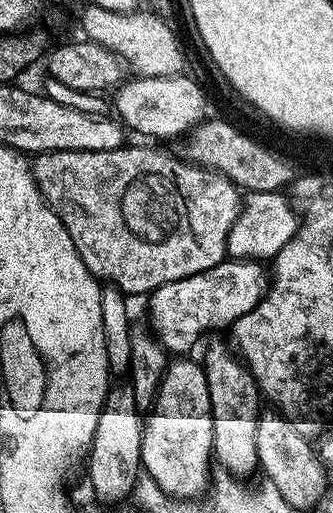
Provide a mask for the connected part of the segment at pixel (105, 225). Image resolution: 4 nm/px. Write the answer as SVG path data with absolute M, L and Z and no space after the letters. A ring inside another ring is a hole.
M128 144L124 148L113 151L53 151L52 153L38 154L31 161L31 174L41 195L47 201L47 206L59 216L65 231L69 231L85 267L100 282L114 285L125 295L132 295L131 293L150 295L154 289L165 283L173 283L177 279L185 279L189 275L209 271L209 267L217 267L217 263L221 263L227 257L227 236L241 212L241 190L227 177L222 177L220 173L215 173L211 169L204 169L202 165L192 165L182 156L174 157L173 154L163 150L166 148L150 149L147 146L150 144L139 144L143 145Z

